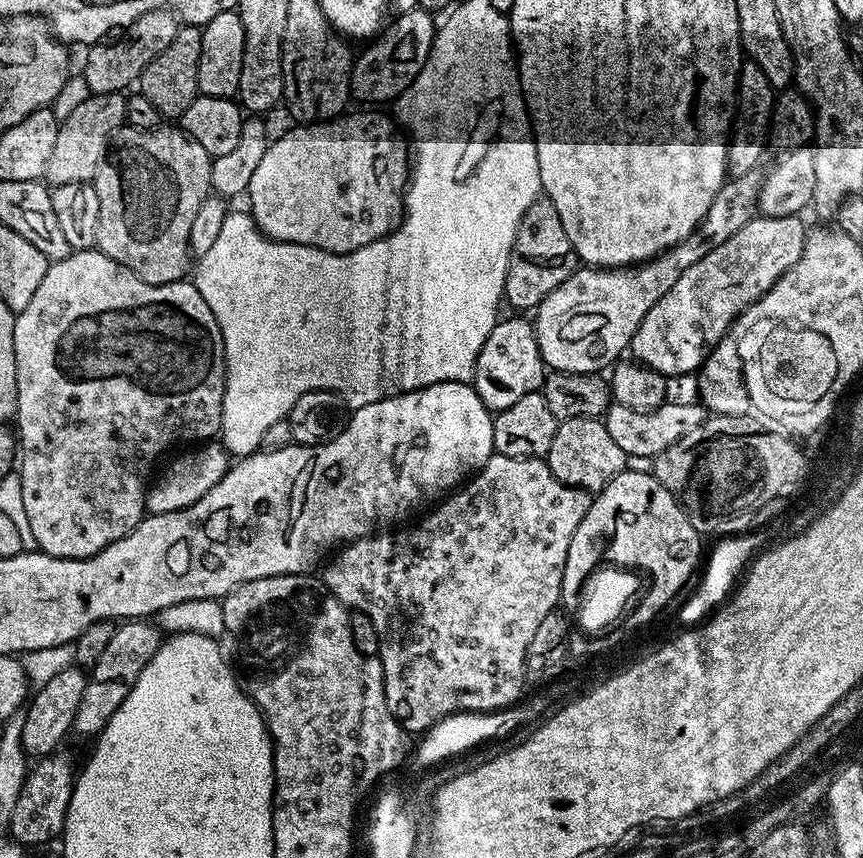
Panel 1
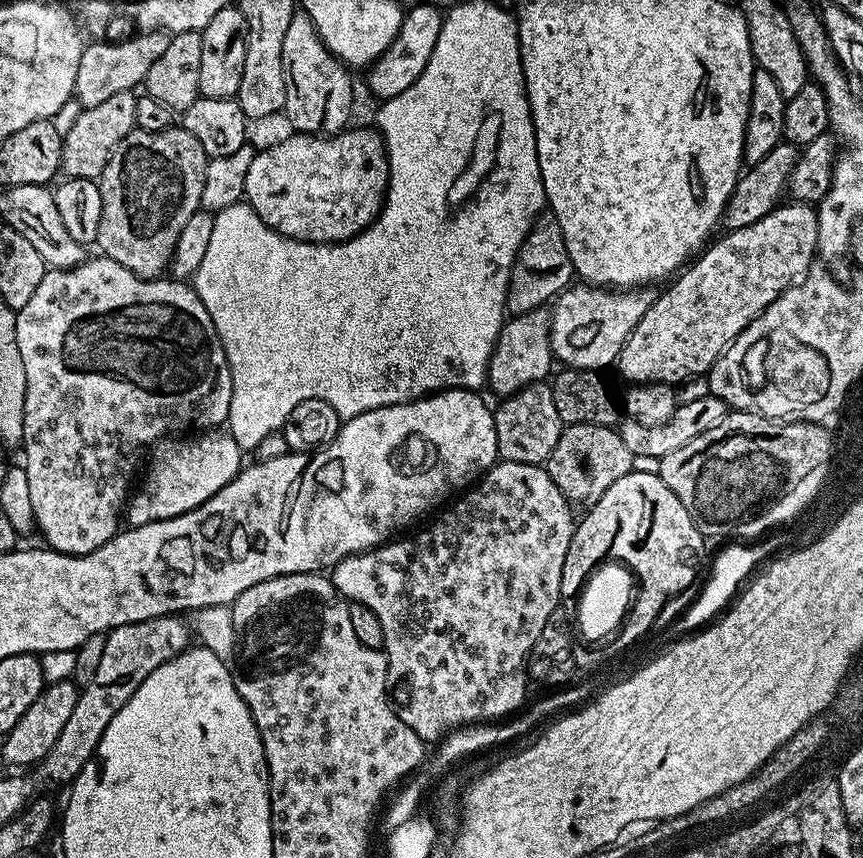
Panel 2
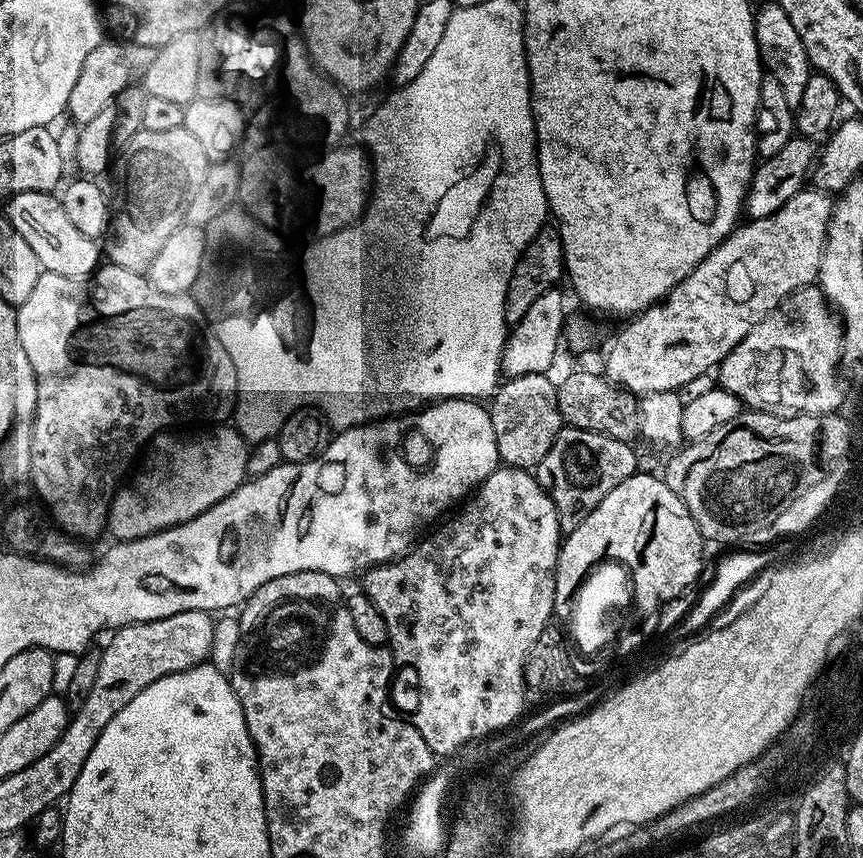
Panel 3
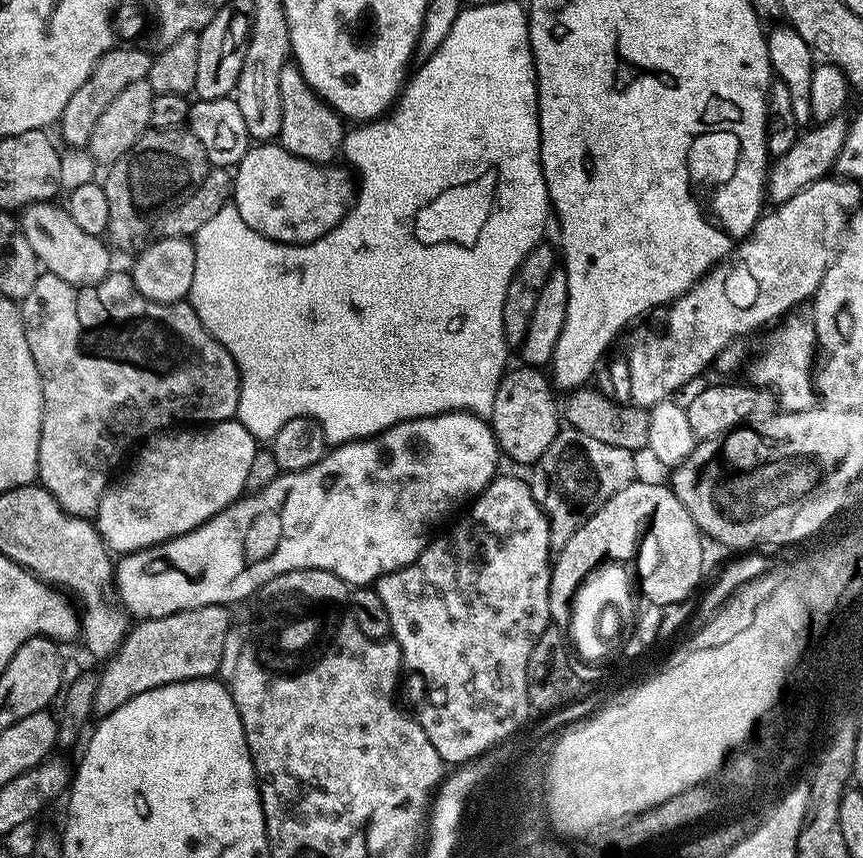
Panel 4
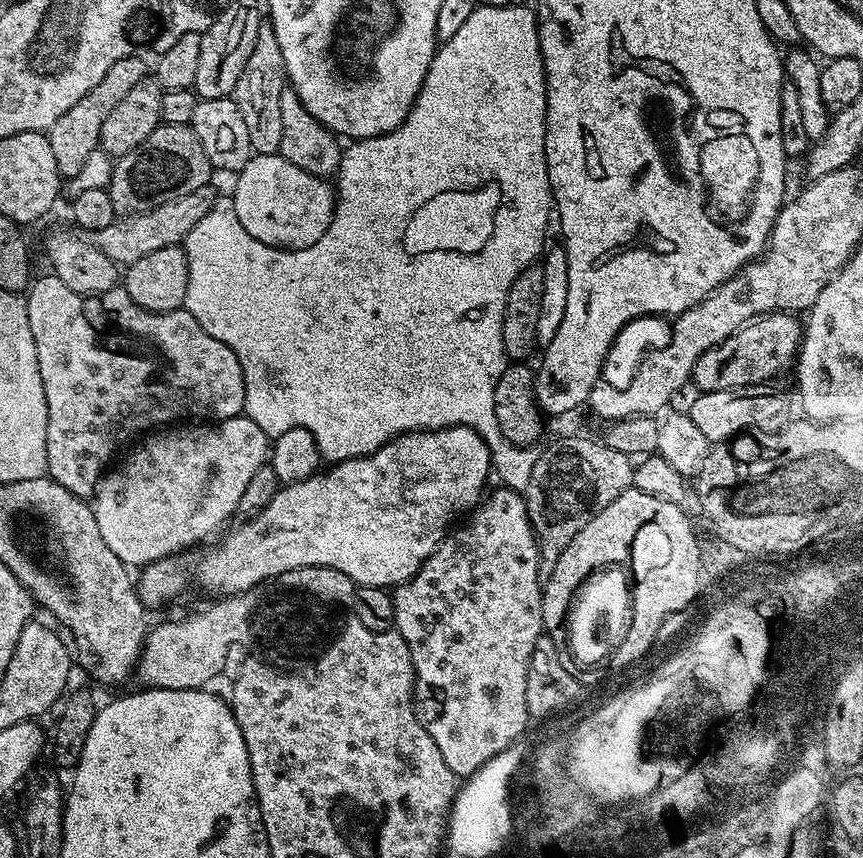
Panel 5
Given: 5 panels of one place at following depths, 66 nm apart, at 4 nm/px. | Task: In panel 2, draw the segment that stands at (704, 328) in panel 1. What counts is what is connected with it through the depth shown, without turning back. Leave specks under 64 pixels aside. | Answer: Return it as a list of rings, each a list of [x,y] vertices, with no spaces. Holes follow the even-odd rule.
[[[803,202],[781,203],[766,218],[723,235],[721,240],[713,239],[667,285],[669,288],[657,295],[654,306],[642,314],[626,338],[614,368],[632,380],[628,382],[679,386],[685,380],[703,377],[734,338],[774,298],[797,283],[818,256],[816,209]]]

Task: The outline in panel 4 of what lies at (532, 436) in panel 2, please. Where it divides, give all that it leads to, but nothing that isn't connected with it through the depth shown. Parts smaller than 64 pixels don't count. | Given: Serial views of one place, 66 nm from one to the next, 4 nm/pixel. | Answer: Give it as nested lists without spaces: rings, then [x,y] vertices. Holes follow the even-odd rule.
[[[519,366],[520,368],[513,367],[511,370],[505,371],[504,376],[498,382],[498,394],[494,394],[494,410],[492,411],[490,417],[490,423],[492,426],[492,433],[496,436],[496,447],[499,449],[501,453],[504,452],[509,456],[510,459],[513,460],[516,464],[528,464],[527,466],[535,465],[536,461],[542,458],[542,454],[546,454],[546,450],[550,450],[550,442],[554,442],[554,438],[556,435],[562,430],[562,412],[558,407],[558,400],[556,404],[556,396],[557,393],[554,391],[553,385],[550,383],[549,377],[547,375],[544,376],[539,367],[536,366]]]

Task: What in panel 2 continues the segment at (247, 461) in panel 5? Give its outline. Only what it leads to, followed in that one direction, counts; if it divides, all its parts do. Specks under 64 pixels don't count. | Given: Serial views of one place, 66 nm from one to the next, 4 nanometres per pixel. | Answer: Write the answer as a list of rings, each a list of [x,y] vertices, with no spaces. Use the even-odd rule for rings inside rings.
[[[204,430],[187,438],[157,440],[143,473],[144,481],[142,476],[126,505],[127,523],[137,528],[152,520],[174,518],[202,506],[202,502],[218,494],[222,486],[226,486],[240,473],[240,456],[242,450],[238,442],[234,442],[234,438],[224,430]]]

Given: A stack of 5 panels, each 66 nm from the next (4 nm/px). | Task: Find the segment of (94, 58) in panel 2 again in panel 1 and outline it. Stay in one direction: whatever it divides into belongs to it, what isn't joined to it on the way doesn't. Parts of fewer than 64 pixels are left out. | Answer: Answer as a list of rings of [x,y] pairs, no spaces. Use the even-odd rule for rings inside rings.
[[[157,8],[155,12],[147,12],[128,25],[121,40],[116,40],[113,44],[109,42],[97,42],[87,49],[88,57],[84,60],[84,70],[82,77],[88,87],[89,93],[101,96],[111,92],[123,93],[124,88],[128,88],[139,81],[140,76],[174,42],[174,38],[180,32],[181,21],[176,13],[168,11],[167,8]]]

